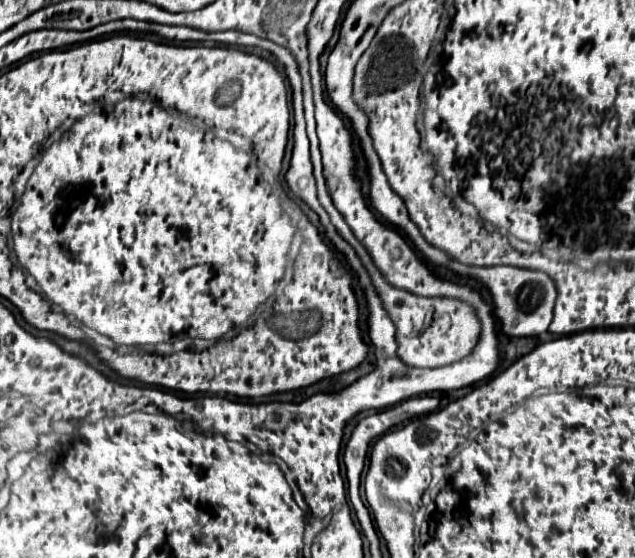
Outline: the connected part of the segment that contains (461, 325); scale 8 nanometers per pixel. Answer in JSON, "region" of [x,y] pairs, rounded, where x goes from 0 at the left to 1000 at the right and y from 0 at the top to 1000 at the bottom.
{"region":[[[488,247],[488,276],[491,276],[491,294],[494,294],[501,355],[504,355],[507,369],[513,373],[513,380],[520,384],[520,391],[523,391],[526,405],[532,409],[532,416],[557,441],[557,448],[564,452],[570,473],[576,477],[580,491],[589,498],[589,513],[595,513],[595,523],[602,527],[605,548],[608,548],[608,556],[614,556],[614,570],[620,570],[620,581],[627,588],[627,616],[630,616],[627,638],[633,642],[633,649],[639,649],[646,656],[655,656],[655,659],[690,659],[690,656],[706,656],[706,652],[715,652],[715,649],[734,642],[746,627],[746,620],[753,616],[753,606],[756,606],[756,573],[753,573],[746,552],[740,545],[728,541],[728,538],[718,538],[718,534],[655,530],[649,523],[630,520],[630,516],[617,513],[614,505],[608,505],[608,498],[602,495],[595,477],[586,470],[583,455],[573,448],[573,441],[554,419],[551,405],[542,398],[542,387],[523,366],[523,355],[520,355],[517,337],[513,337],[510,312],[507,312],[501,247]]]}

